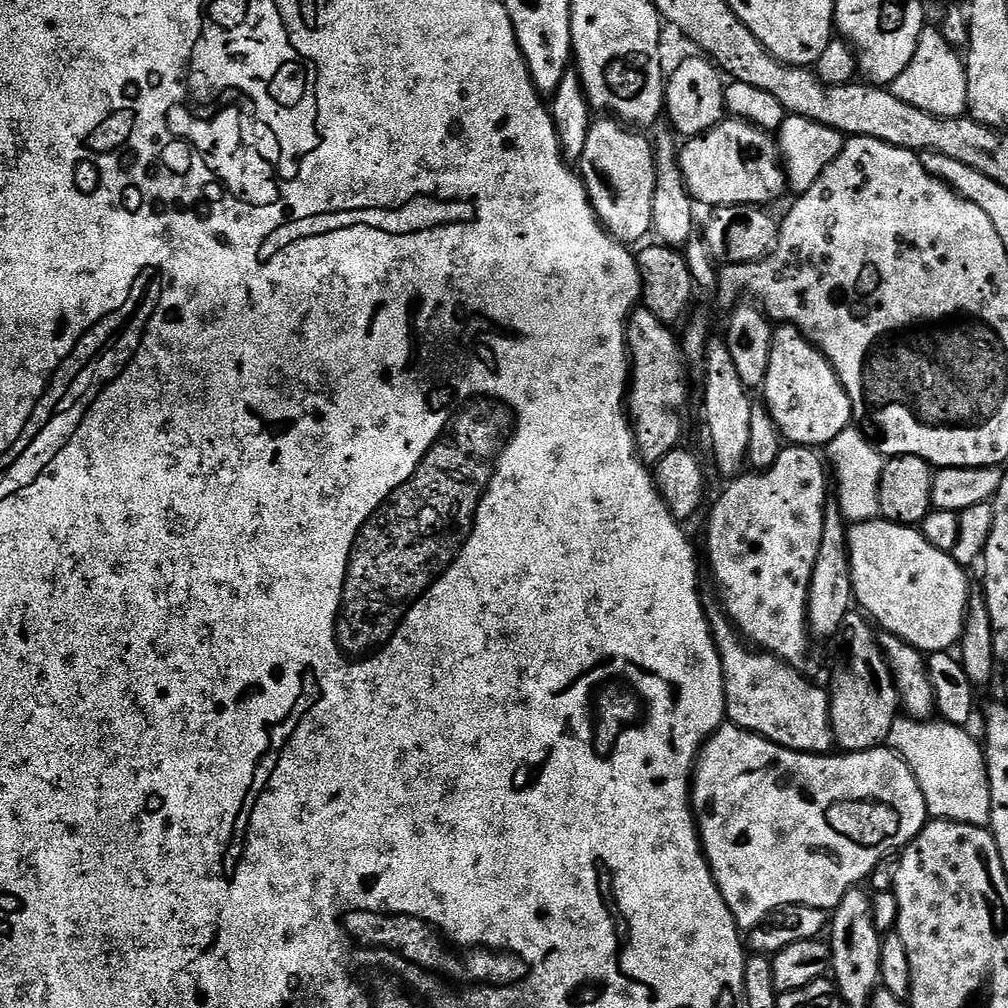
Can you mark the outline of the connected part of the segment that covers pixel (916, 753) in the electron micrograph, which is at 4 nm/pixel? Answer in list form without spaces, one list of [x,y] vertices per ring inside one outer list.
[[[898,718],[892,724],[887,743],[916,775],[923,807],[925,804],[933,817],[963,824],[987,825],[990,820],[990,790],[981,741],[977,737],[975,740],[967,732],[969,729],[959,724],[932,723]]]

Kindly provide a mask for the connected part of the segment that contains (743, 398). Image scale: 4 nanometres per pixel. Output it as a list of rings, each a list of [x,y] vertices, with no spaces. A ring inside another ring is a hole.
[[[709,339],[704,350],[704,420],[708,423],[708,440],[712,443],[712,452],[716,455],[716,468],[722,475],[732,478],[745,467],[750,446],[750,414],[753,397],[742,382],[734,358],[730,358],[727,339]]]

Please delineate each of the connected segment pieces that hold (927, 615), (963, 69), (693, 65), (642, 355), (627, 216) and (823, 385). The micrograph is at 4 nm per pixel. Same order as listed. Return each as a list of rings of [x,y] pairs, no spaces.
[[[883,518],[861,520],[849,527],[848,553],[856,582],[855,603],[881,629],[884,627],[885,633],[894,634],[899,640],[921,650],[948,650],[959,641],[964,619],[968,616],[970,587],[968,572],[949,553],[937,552],[915,527],[897,526]]]
[[[926,26],[918,38],[918,50],[910,66],[898,74],[890,91],[902,102],[910,102],[935,116],[963,117],[968,110],[968,69],[961,53],[959,56],[956,52],[959,51],[939,27]]]
[[[700,54],[695,55],[686,57],[673,72],[671,69],[667,73],[664,85],[666,118],[668,116],[673,124],[671,127],[684,138],[700,136],[704,132],[709,132],[711,128],[718,126],[726,116],[725,77],[711,60]]]
[[[640,306],[628,318],[628,354],[630,357],[630,387],[626,397],[626,410],[630,417],[633,436],[641,460],[654,466],[666,454],[681,445],[682,418],[674,410],[680,409],[688,400],[688,372],[684,369],[686,357],[682,351],[681,341],[669,325],[663,324],[646,307]]]
[[[615,118],[593,119],[592,128],[586,138],[586,150],[582,150],[582,158],[578,161],[578,175],[584,182],[585,190],[588,191],[588,201],[596,211],[596,217],[615,240],[629,246],[639,245],[641,243],[639,240],[652,232],[654,214],[654,182],[656,181],[654,144],[640,132],[643,131],[633,130]]]
[[[792,324],[779,325],[772,333],[772,349],[770,350],[770,366],[766,370],[766,378],[762,385],[762,403],[768,408],[768,413],[774,418],[781,437],[789,445],[803,446],[813,450],[831,444],[842,430],[853,423],[852,403],[832,369],[832,363],[823,356]]]

